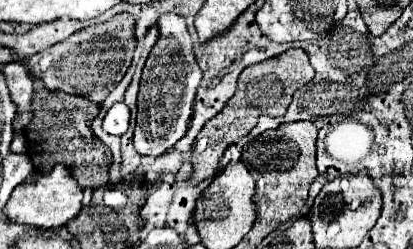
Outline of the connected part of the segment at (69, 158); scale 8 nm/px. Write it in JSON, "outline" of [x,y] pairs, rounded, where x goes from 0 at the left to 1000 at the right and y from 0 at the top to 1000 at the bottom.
{"outline":[[[80,313],[80,345],[80,482],[61,514],[61,554],[70,570],[65,618],[75,627],[85,683],[123,683],[133,659],[157,659],[182,691],[177,707],[196,755],[235,755],[259,739],[269,610],[220,530],[220,490],[235,466],[240,418],[177,378],[119,369],[90,313]]]}

